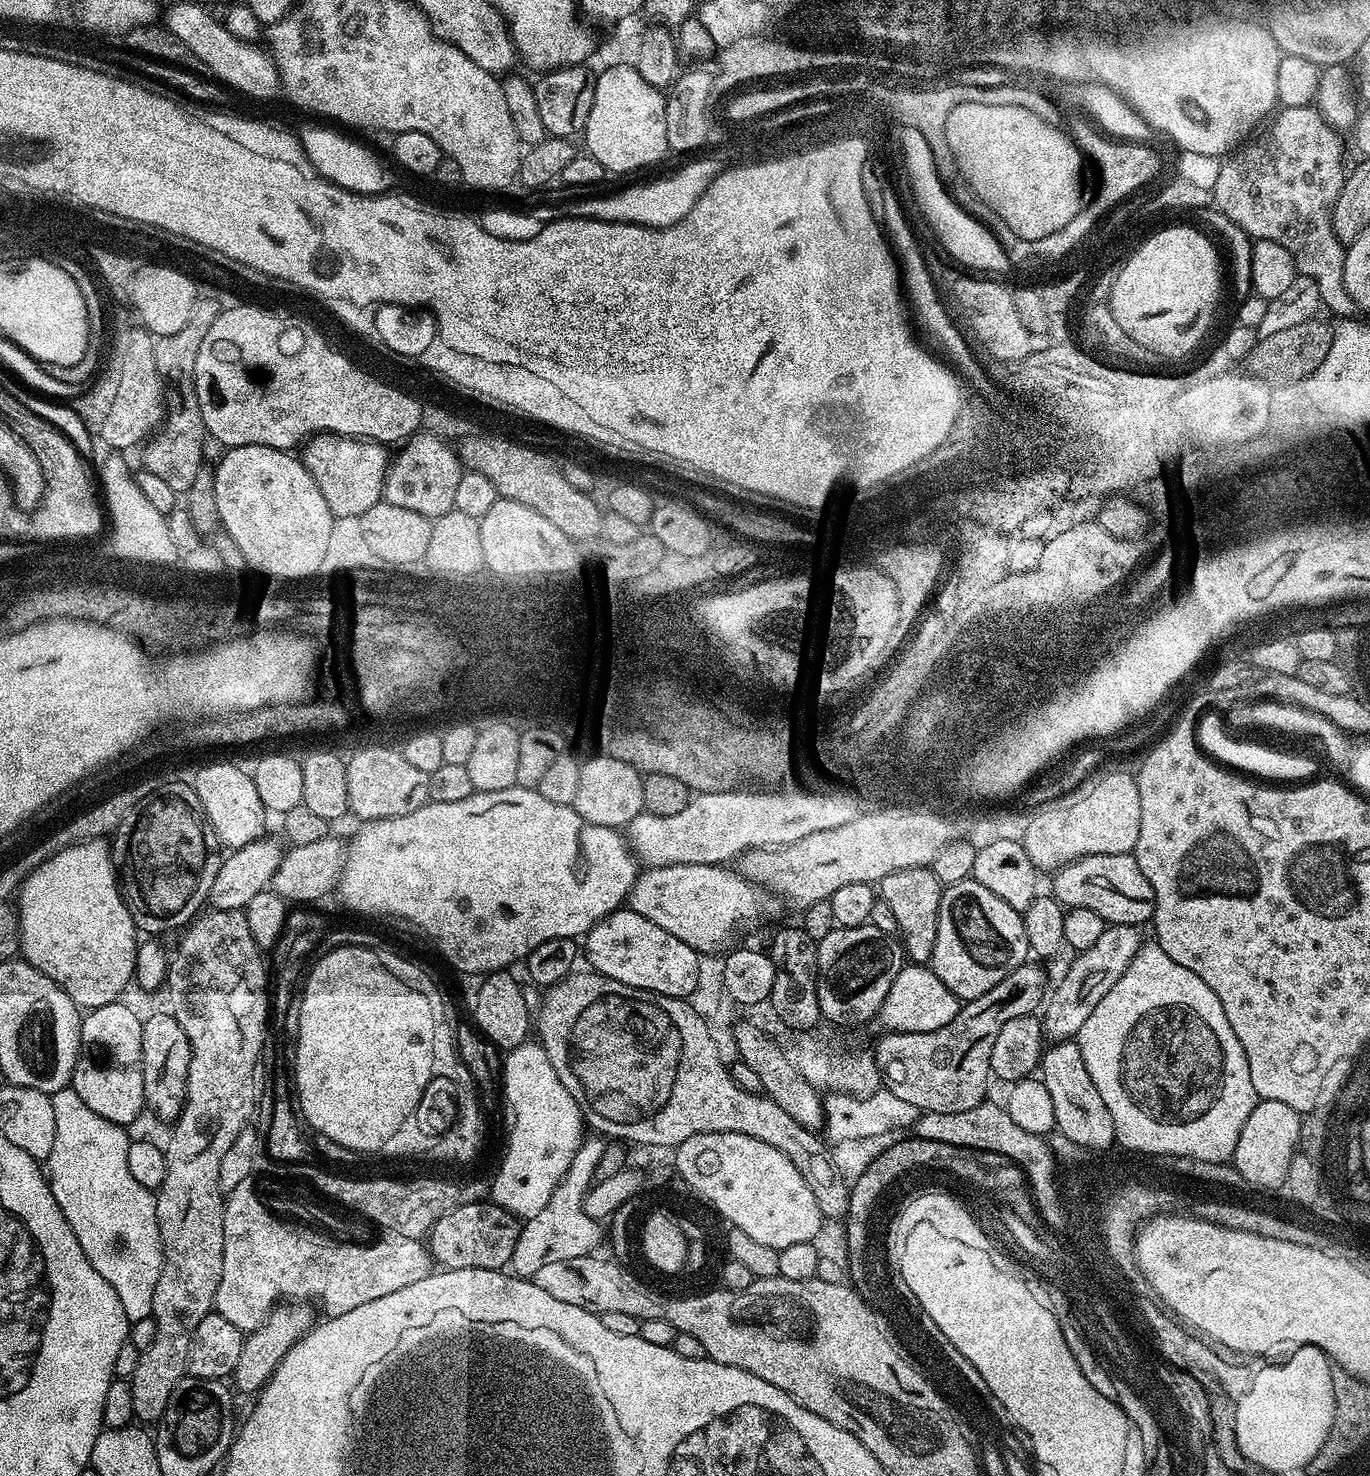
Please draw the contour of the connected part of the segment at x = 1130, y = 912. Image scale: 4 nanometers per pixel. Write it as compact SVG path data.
M1102 854L1101 856L1083 856L1081 860L1075 860L1069 864L1063 864L1061 868L1055 869L1052 880L1051 895L1057 903L1065 909L1081 908L1093 911L1102 918L1105 925L1109 924L1135 924L1144 926L1156 915L1156 899L1150 882L1146 882L1146 874L1138 870L1138 862L1132 854Z

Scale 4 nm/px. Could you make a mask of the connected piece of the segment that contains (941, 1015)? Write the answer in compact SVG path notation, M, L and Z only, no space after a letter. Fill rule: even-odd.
M908 962L901 967L898 978L894 978L894 986L890 986L890 994L886 994L878 1020L889 1032L933 1032L950 1023L960 1013L961 1007L962 1001L931 967Z

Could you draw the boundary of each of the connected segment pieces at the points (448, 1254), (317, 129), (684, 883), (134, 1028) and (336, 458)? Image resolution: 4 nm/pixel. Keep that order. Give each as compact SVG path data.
M490 1202L460 1204L434 1224L426 1237L426 1247L433 1261L449 1271L457 1272L467 1268L500 1270L512 1259L521 1225L517 1217Z
M316 124L304 125L298 130L298 137L307 158L318 173L340 188L364 195L386 194L393 189L391 187L396 182L395 176L370 149L358 141Z
M671 864L665 868L648 868L637 877L626 901L627 907L642 914L642 918L650 918L654 926L662 926L666 934L682 938L682 942L695 952L723 953L737 943L735 940L743 932L778 919L782 905L781 899L763 884L730 869L719 864Z
M124 1002L115 1004L107 1004L101 1008L93 1008L81 1019L80 1022L80 1049L78 1050L78 1058L76 1065L72 1071L71 1088L78 1094L78 1098L82 1098L82 1102L86 1102L86 1106L90 1106L90 1110L94 1110L94 1114L98 1114L102 1118L109 1120L114 1124L121 1126L129 1126L140 1116L140 1111L145 1111L146 1105L144 1102L144 1071L142 1070L142 1020L141 1017L136 1017L136 1012L132 1008L127 1008Z
M317 434L303 445L302 463L309 474L315 478L318 490L322 490L322 498L326 498L326 506L330 506L333 517L344 520L358 518L366 510L381 503L384 494L384 476L388 473L390 452L385 445L370 440L353 440L351 437Z

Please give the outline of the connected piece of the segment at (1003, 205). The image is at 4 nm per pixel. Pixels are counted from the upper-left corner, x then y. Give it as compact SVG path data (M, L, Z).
M963 104L955 106L950 118L946 118L946 142L963 183L980 204L984 203L1005 224L1007 231L1021 240L1035 241L1054 234L1079 214L1085 199L1080 189L1080 171L1086 165L1086 157L1069 133L1060 130L1022 106Z

